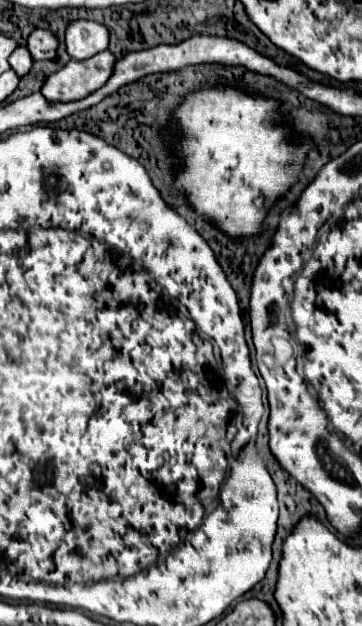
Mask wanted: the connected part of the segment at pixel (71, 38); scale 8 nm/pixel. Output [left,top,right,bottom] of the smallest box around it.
[65,19,109,61]

